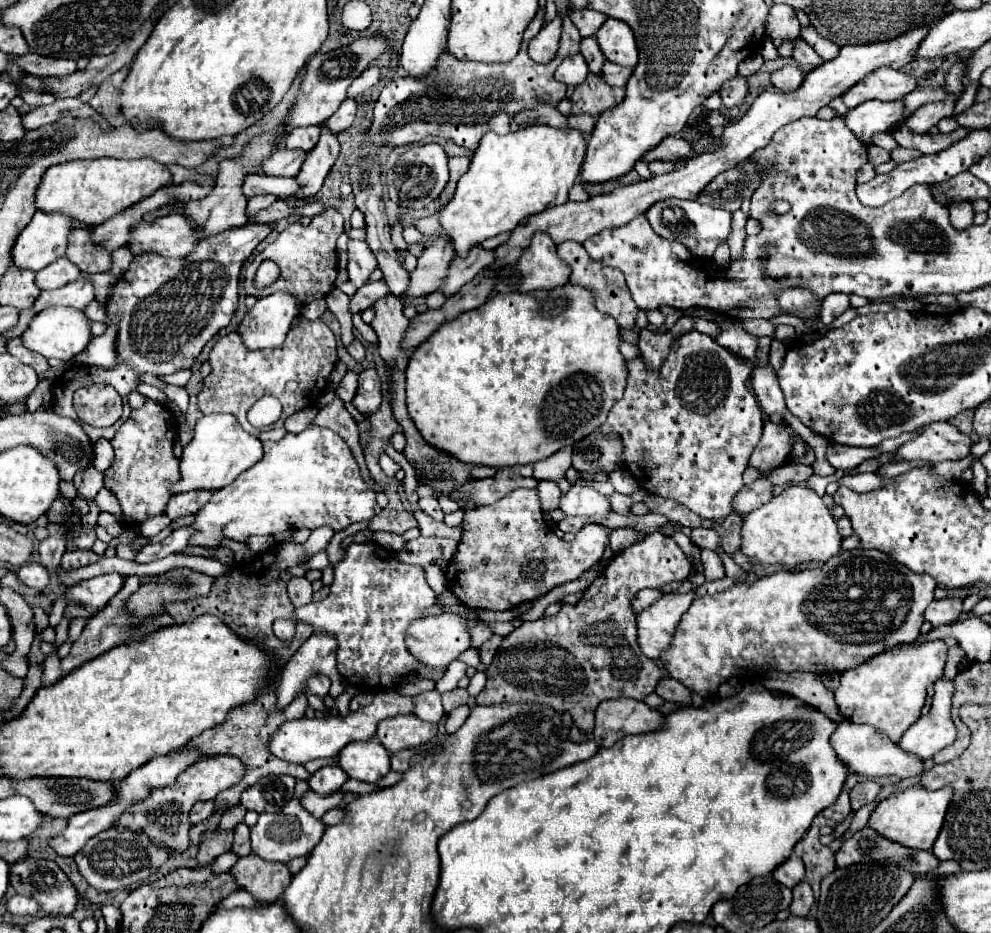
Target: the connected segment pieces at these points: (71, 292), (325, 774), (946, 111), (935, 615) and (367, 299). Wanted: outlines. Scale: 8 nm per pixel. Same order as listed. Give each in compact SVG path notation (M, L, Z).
M83 272L79 280L63 286L61 290L53 292L41 292L41 298L37 298L33 310L41 312L51 304L59 306L75 306L75 308L85 308L93 300L93 284L91 284L91 274Z
M325 766L319 768L311 778L309 778L309 788L317 792L319 796L329 796L349 780L349 776L339 768L339 766Z
M949 98L945 102L925 104L915 114L911 114L911 118L907 118L905 124L913 134L927 134L929 128L937 126L941 118L949 118L953 114L953 106L955 106L955 98Z
M945 598L945 600L933 600L925 610L925 620L931 626L951 624L961 614L961 598Z
M377 280L377 282L369 282L365 284L363 288L357 290L357 294L351 298L351 304L349 304L349 312L363 312L365 308L373 306L379 298L385 298L389 296L389 286L383 282L383 280Z

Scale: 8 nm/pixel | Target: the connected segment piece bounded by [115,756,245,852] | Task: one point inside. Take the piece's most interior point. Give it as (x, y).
(164, 815)

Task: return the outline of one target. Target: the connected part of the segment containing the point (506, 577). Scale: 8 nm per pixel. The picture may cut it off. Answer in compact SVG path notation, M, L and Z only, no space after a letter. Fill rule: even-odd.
M519 488L491 506L465 512L463 538L445 574L451 592L465 606L475 610L513 610L523 602L537 600L555 586L577 580L599 564L609 544L609 530L601 524L587 524L573 542L565 542L543 520L537 498L537 490Z

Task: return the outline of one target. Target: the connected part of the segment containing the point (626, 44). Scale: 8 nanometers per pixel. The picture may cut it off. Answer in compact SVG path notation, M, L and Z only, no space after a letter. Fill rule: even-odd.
M607 18L605 24L599 28L597 42L609 62L615 62L619 66L637 66L637 42L633 30L617 20L617 18Z

